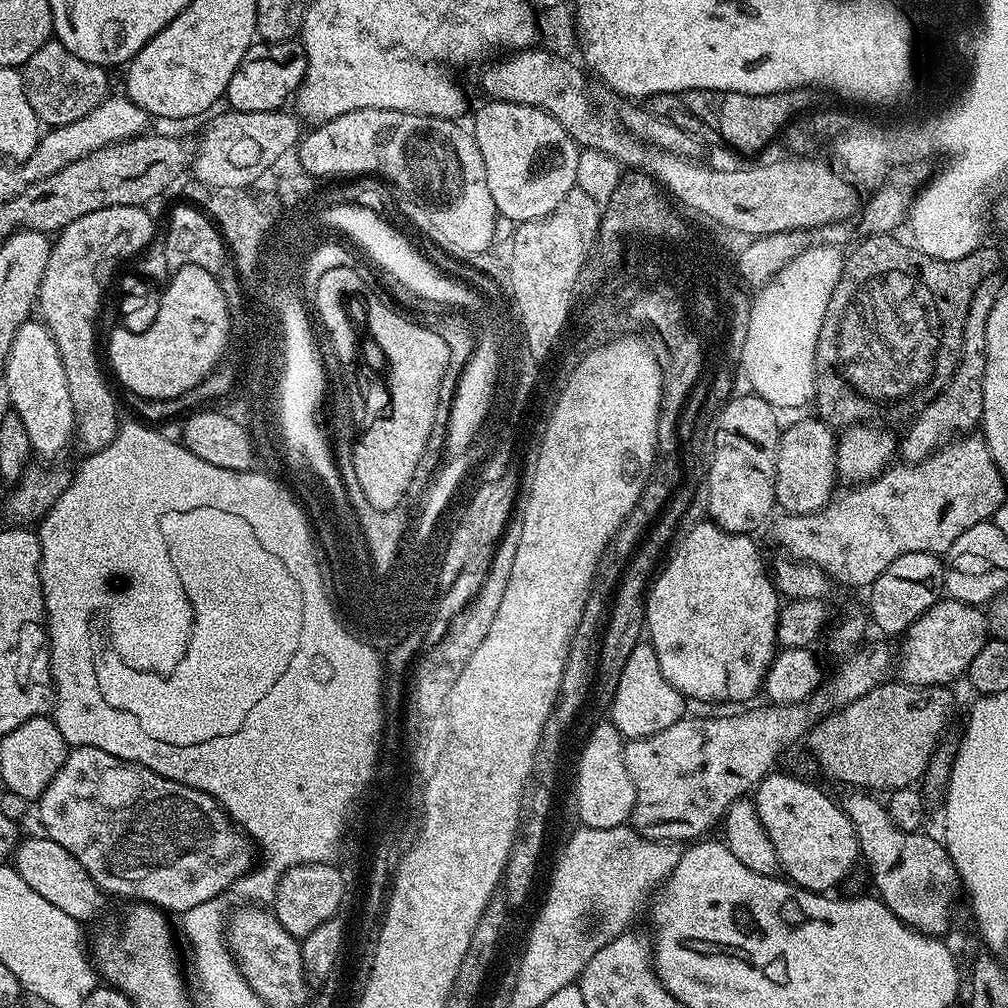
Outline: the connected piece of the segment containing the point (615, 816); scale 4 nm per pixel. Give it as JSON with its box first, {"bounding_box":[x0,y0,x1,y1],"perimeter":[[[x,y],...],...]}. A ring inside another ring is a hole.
{"bounding_box":[576,724,636,828],"perimeter":[[[600,724],[588,736],[584,749],[580,752],[580,761],[576,764],[576,812],[580,815],[579,823],[586,828],[618,828],[627,825],[632,819],[632,811],[636,805],[634,782],[626,770],[624,746],[626,740],[611,724]]]}

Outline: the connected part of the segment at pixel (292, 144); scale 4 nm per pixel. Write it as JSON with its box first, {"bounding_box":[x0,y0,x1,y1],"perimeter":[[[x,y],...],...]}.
{"bounding_box":[194,110,302,189],"perimeter":[[[224,110],[221,116],[213,115],[208,129],[204,132],[204,145],[200,153],[195,153],[194,168],[196,164],[195,179],[201,180],[212,187],[236,187],[247,189],[252,186],[259,176],[264,176],[288,151],[295,149],[302,139],[302,124],[291,111],[278,112],[234,112]]]}

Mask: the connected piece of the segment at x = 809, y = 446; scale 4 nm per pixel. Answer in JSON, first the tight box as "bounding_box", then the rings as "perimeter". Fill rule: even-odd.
{"bounding_box":[776,418,837,516],"perimeter":[[[819,418],[800,420],[783,429],[776,451],[776,503],[793,516],[814,514],[826,507],[837,491],[837,437],[833,429]],[[833,432],[833,436],[832,436]],[[833,491],[833,492],[832,492]]]}

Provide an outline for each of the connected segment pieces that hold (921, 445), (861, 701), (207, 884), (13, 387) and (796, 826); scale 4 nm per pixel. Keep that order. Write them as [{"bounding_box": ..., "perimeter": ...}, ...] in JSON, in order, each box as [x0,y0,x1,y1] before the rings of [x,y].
[{"bounding_box":[898,279,1001,464],"perimeter":[[[995,279],[984,280],[978,286],[974,298],[970,302],[970,314],[966,316],[966,330],[962,338],[962,354],[960,355],[960,365],[956,368],[956,373],[950,378],[950,382],[942,391],[932,399],[930,404],[925,404],[919,410],[920,417],[912,424],[908,436],[900,436],[898,440],[898,456],[901,461],[909,464],[918,464],[932,455],[937,448],[961,434],[968,434],[973,431],[972,428],[981,423],[984,419],[984,399],[982,398],[982,382],[986,378],[986,318],[990,318],[990,310],[994,310],[996,295],[999,294],[1001,285],[995,284]]]},{"bounding_box":[806,684,952,790],"perimeter":[[[880,684],[844,708],[837,708],[827,716],[817,719],[807,733],[806,745],[812,751],[813,758],[820,763],[821,770],[832,779],[848,784],[844,786],[855,786],[860,790],[911,788],[917,782],[923,781],[932,755],[941,747],[943,740],[940,739],[943,738],[944,731],[948,728],[948,719],[952,716],[952,691],[951,687],[943,684]]]},{"bounding_box":[38,746,254,914],"perimeter":[[[82,746],[69,751],[66,762],[62,762],[62,770],[54,774],[50,786],[46,786],[46,790],[40,795],[38,807],[40,807],[40,824],[44,827],[41,828],[43,835],[49,840],[58,842],[62,850],[66,850],[78,862],[82,862],[82,870],[86,870],[86,874],[96,883],[96,887],[101,892],[109,897],[125,896],[128,902],[153,904],[155,908],[163,908],[168,914],[173,914],[172,912],[183,914],[194,906],[202,906],[206,902],[223,897],[237,878],[247,876],[254,867],[253,841],[233,824],[222,805],[213,796],[202,790],[194,790],[190,786],[174,782],[170,778],[162,778],[152,768],[144,768],[140,764],[129,764],[127,760],[114,758],[114,754],[106,754],[106,750],[98,750],[94,746]]]},{"bounding_box":[2,318,76,462],"perimeter":[[[30,318],[24,323],[23,326],[18,330],[18,334],[14,334],[14,342],[10,346],[10,354],[8,355],[8,360],[2,366],[2,372],[4,372],[4,384],[8,387],[8,400],[10,403],[11,411],[18,414],[18,418],[22,422],[22,426],[26,426],[26,434],[30,438],[30,446],[32,447],[33,453],[37,457],[45,456],[45,461],[52,462],[55,456],[60,456],[68,448],[68,443],[73,443],[74,433],[76,430],[76,415],[74,414],[74,406],[70,402],[70,386],[66,382],[66,370],[62,366],[62,358],[58,354],[58,346],[54,342],[54,338],[50,334],[50,330],[42,323],[39,319]]]},{"bounding_box":[754,771,861,893],"perimeter":[[[780,771],[765,776],[754,789],[758,818],[762,818],[766,834],[770,834],[774,850],[778,850],[783,875],[799,888],[831,893],[831,888],[838,887],[851,874],[856,860],[861,859],[854,826],[839,803],[822,789]]]}]

